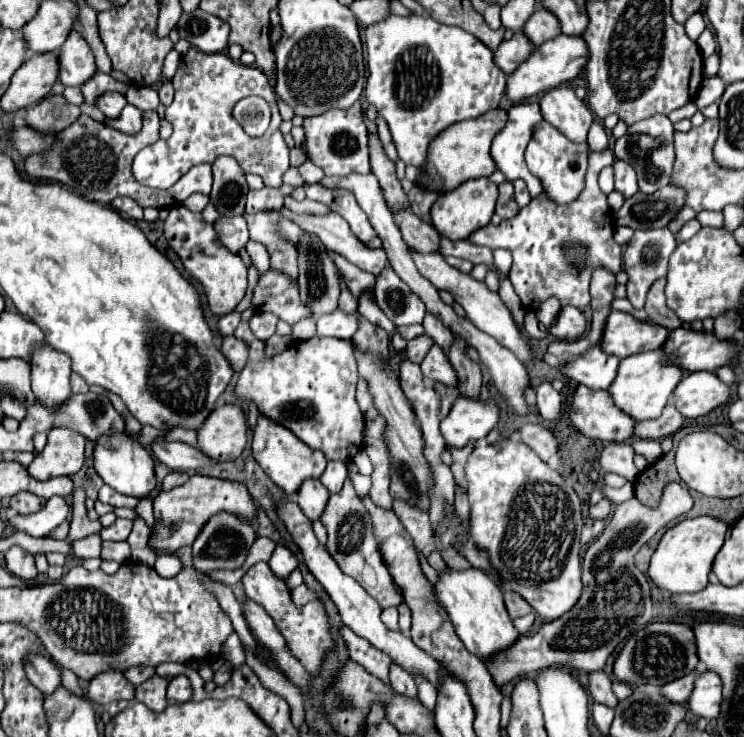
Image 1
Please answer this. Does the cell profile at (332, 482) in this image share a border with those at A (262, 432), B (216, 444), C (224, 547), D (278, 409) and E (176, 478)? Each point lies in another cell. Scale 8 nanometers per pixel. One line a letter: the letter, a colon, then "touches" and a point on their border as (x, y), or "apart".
A: touches (324, 469)
B: apart
C: apart
D: touches (338, 460)
E: apart

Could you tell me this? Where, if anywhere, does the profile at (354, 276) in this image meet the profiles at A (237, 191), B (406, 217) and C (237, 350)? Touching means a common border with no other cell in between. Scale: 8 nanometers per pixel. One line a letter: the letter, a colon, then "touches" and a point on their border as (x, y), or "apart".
A: apart
B: apart
C: apart

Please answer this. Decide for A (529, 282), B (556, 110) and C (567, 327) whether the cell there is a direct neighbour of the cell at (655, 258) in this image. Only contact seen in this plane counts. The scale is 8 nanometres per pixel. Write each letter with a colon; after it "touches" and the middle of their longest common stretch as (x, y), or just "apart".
A: touches (621, 259)
B: apart
C: apart

